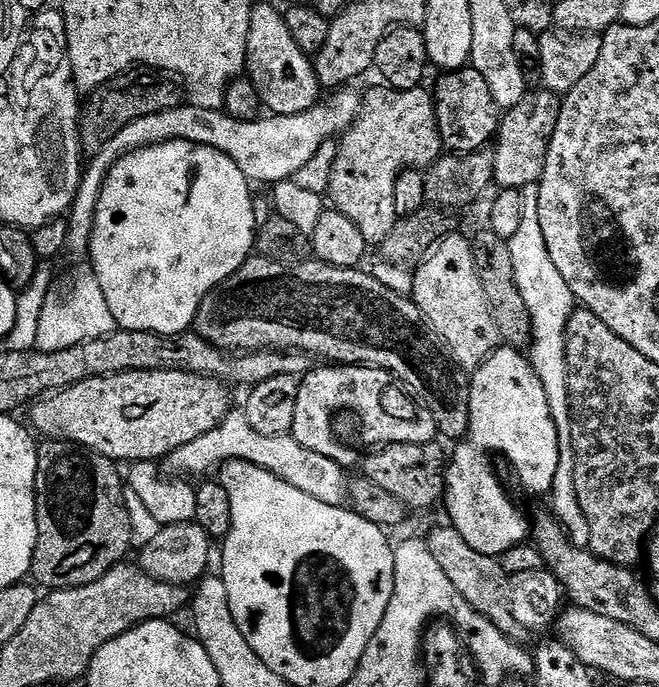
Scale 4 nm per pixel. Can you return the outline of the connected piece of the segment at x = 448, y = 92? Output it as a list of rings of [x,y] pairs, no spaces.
[[[471,66],[448,70],[434,87],[436,101],[436,121],[440,127],[440,138],[445,149],[456,154],[467,154],[487,149],[500,131],[502,109],[494,102],[494,94],[490,94],[490,86],[486,86],[486,78],[478,74]]]

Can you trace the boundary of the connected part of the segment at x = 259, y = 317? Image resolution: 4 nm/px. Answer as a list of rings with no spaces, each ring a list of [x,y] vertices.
[[[256,254],[253,255],[251,258],[247,260],[241,268],[239,268],[238,271],[236,271],[233,276],[230,278],[226,278],[223,282],[221,282],[218,287],[213,290],[209,296],[207,296],[206,299],[202,302],[202,306],[198,310],[198,314],[196,315],[196,322],[194,325],[194,331],[196,335],[200,336],[203,340],[206,342],[210,342],[212,345],[215,346],[215,348],[222,348],[226,352],[234,352],[237,354],[243,354],[245,352],[266,352],[269,350],[279,350],[281,352],[304,352],[309,353],[313,357],[319,358],[321,356],[321,361],[324,362],[331,362],[333,365],[336,366],[367,366],[369,368],[384,368],[387,370],[387,372],[391,372],[393,377],[401,385],[407,386],[419,399],[422,401],[422,404],[429,408],[429,410],[432,411],[434,414],[434,418],[436,419],[436,426],[439,432],[439,435],[441,437],[443,436],[449,436],[450,439],[452,439],[452,442],[459,441],[461,438],[467,437],[468,434],[468,427],[469,427],[469,410],[470,410],[470,394],[472,393],[472,382],[469,376],[469,373],[465,371],[465,369],[461,368],[459,364],[457,364],[454,357],[452,357],[451,352],[448,350],[447,344],[445,344],[444,339],[441,338],[441,336],[438,334],[438,330],[436,328],[432,327],[432,323],[430,323],[427,318],[422,314],[422,310],[419,308],[419,306],[416,305],[415,300],[403,296],[400,293],[396,293],[394,290],[390,290],[390,286],[384,285],[382,282],[379,281],[379,279],[376,277],[375,274],[373,274],[371,271],[364,272],[365,270],[361,270],[360,268],[339,268],[338,266],[330,266],[329,264],[324,264],[321,262],[321,260],[315,259],[315,258],[308,258],[305,259],[303,262],[285,262],[282,260],[267,260],[262,255]]]

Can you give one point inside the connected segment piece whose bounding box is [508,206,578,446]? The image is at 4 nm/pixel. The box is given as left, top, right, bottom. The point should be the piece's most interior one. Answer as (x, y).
(551, 302)

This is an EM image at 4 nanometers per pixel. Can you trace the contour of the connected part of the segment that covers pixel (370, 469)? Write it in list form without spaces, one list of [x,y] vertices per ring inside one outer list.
[[[439,443],[431,444],[385,444],[377,447],[371,453],[372,457],[364,464],[363,475],[367,479],[378,482],[382,490],[394,494],[402,503],[408,505],[409,509],[432,508],[436,503],[443,501],[446,496],[446,452],[439,448]]]

